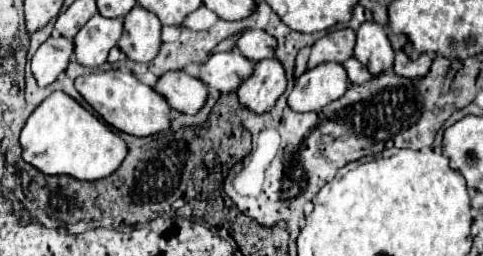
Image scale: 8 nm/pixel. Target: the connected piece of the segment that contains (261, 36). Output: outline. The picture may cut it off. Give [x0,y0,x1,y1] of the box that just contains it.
[235,30,275,62]

